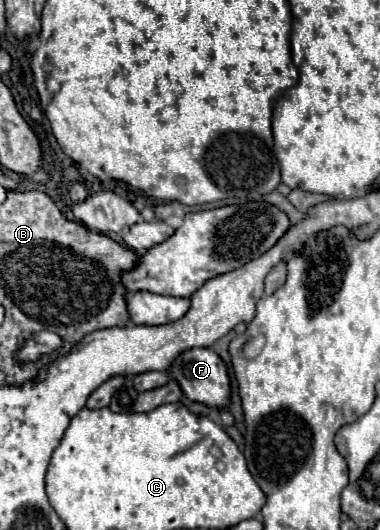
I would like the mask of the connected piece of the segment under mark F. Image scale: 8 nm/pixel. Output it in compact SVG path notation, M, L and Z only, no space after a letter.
M192 348L192 350L186 350L182 352L172 368L170 368L170 374L174 380L178 380L178 384L182 386L184 394L188 400L192 402L200 402L200 404L206 404L208 408L226 408L230 404L230 376L228 376L228 370L226 370L226 364L224 360L210 348Z

